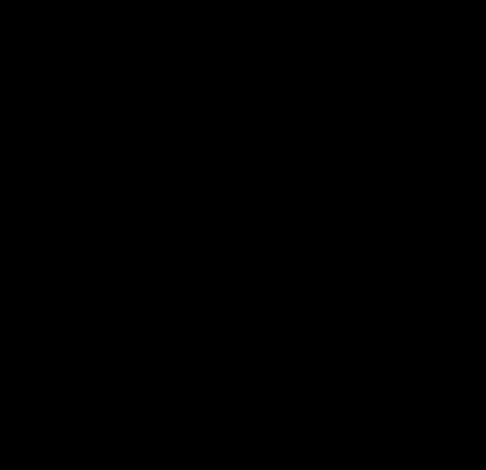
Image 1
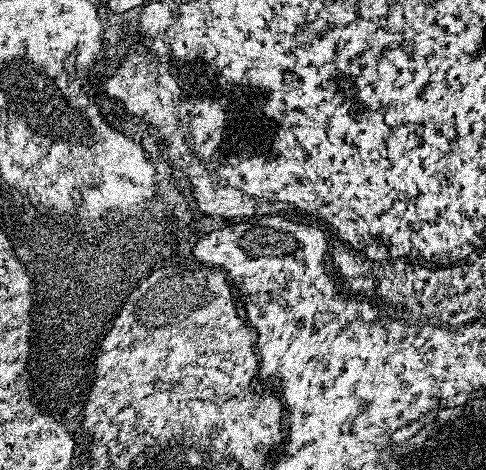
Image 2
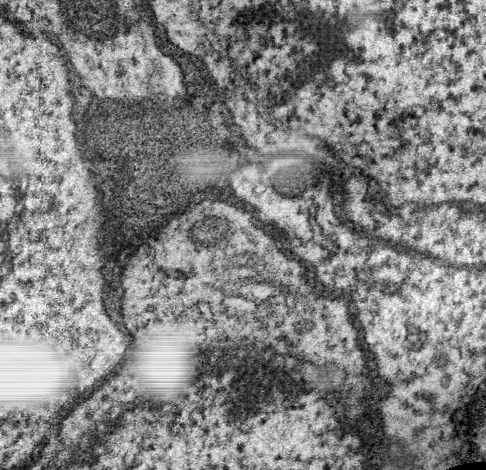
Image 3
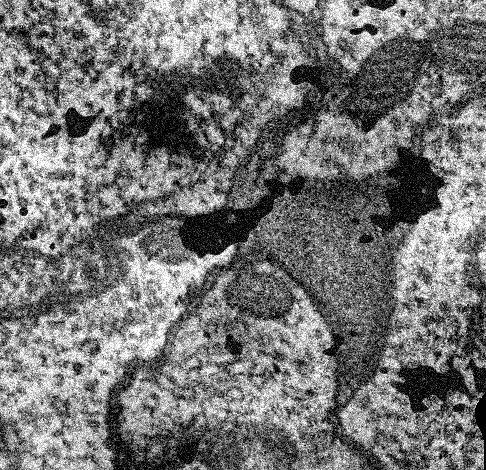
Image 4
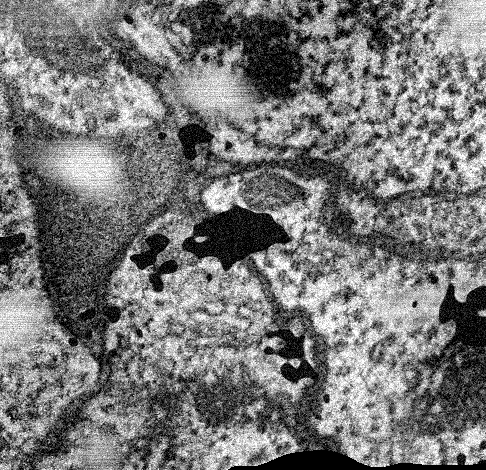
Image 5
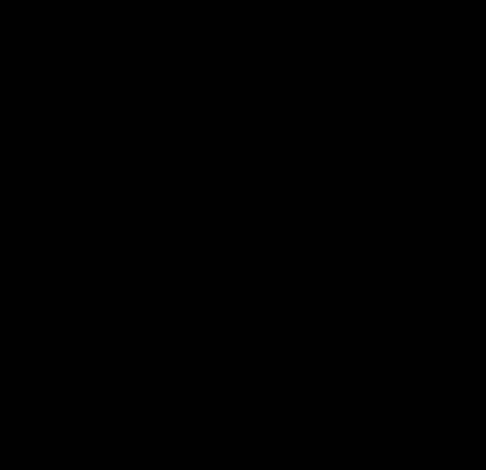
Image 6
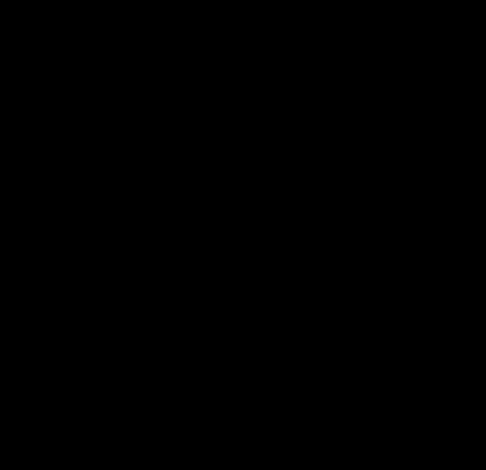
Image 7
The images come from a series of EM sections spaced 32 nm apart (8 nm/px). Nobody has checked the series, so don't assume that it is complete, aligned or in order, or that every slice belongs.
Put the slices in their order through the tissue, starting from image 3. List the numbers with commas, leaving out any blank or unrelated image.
3, 4, 5, 2

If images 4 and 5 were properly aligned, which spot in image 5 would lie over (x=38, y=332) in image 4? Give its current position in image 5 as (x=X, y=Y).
(x=398, y=278)

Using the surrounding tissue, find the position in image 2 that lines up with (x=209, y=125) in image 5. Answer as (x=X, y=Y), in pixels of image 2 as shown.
(x=192, y=184)

